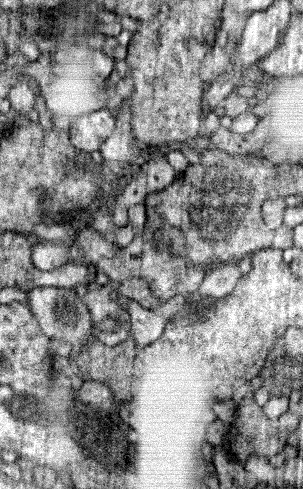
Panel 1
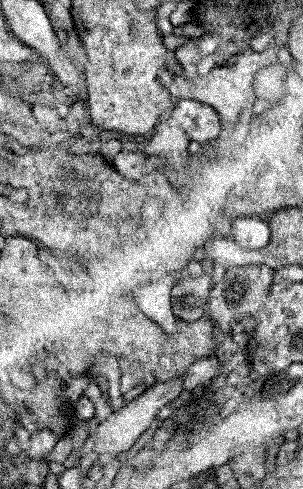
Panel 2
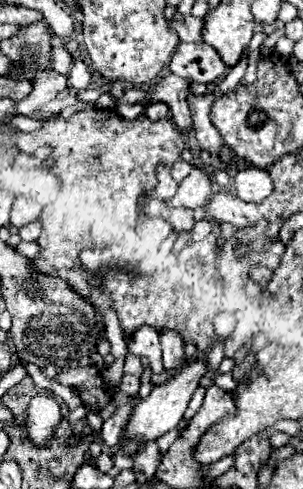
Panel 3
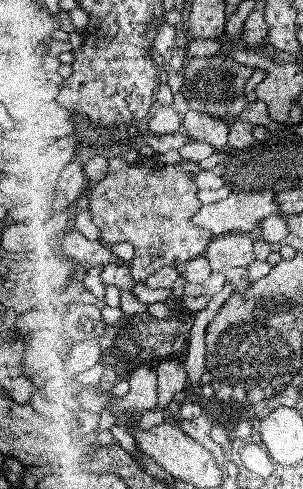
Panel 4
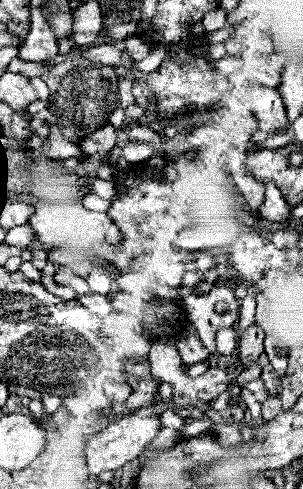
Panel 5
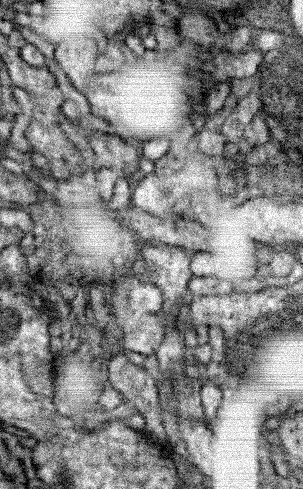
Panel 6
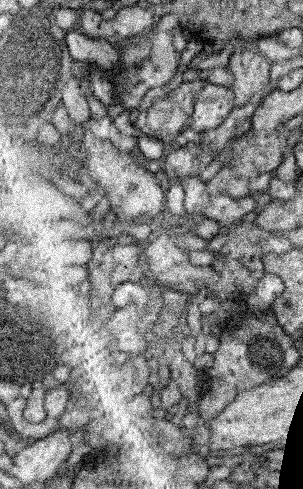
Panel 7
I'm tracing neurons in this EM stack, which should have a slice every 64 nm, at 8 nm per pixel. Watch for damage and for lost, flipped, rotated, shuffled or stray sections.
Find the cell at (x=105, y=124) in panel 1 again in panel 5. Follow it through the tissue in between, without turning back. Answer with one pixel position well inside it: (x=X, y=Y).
(x=271, y=111)

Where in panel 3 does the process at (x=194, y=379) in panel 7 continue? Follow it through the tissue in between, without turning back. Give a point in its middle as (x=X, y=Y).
(x=243, y=251)

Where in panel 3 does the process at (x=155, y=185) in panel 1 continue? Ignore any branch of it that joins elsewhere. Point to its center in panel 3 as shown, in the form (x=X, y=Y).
(x=129, y=111)

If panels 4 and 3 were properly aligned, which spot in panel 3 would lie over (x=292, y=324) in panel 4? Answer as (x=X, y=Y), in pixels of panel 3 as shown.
(x=15, y=312)

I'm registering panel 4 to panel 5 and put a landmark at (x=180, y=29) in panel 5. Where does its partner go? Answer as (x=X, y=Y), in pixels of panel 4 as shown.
(x=116, y=23)

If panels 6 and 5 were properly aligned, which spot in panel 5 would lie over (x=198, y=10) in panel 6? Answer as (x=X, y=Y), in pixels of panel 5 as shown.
(x=188, y=37)

